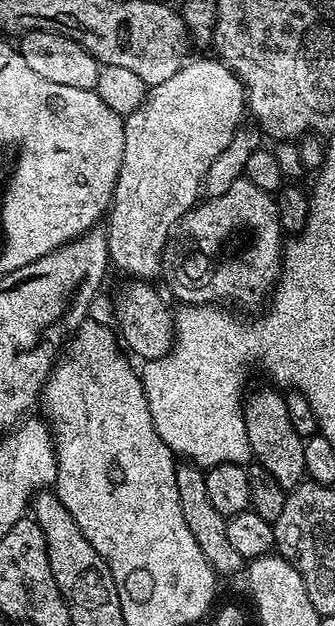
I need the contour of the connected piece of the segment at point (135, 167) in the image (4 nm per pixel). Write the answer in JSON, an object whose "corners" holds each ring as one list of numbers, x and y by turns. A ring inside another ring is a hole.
{"corners":[[211,58,212,60,192,60,189,59,184,67,178,70,178,74,174,74,174,78,166,78,166,82,151,85,147,89,147,96,140,108,134,110,126,116,124,122,124,153,122,154,122,166,120,173,116,179,116,189,112,192,110,207,106,213,106,231,108,233,108,254,113,265,117,264,120,268,125,268,132,278,152,278,152,276,161,271,162,253,165,244,168,243,168,237,173,228,181,217,185,216,191,208,195,208,200,196,200,183,204,180,204,175,212,168,212,163,216,164,218,156,226,146,230,145,232,139,237,134,237,129,246,116,246,97,242,82,234,75,224,61,219,58]]}

